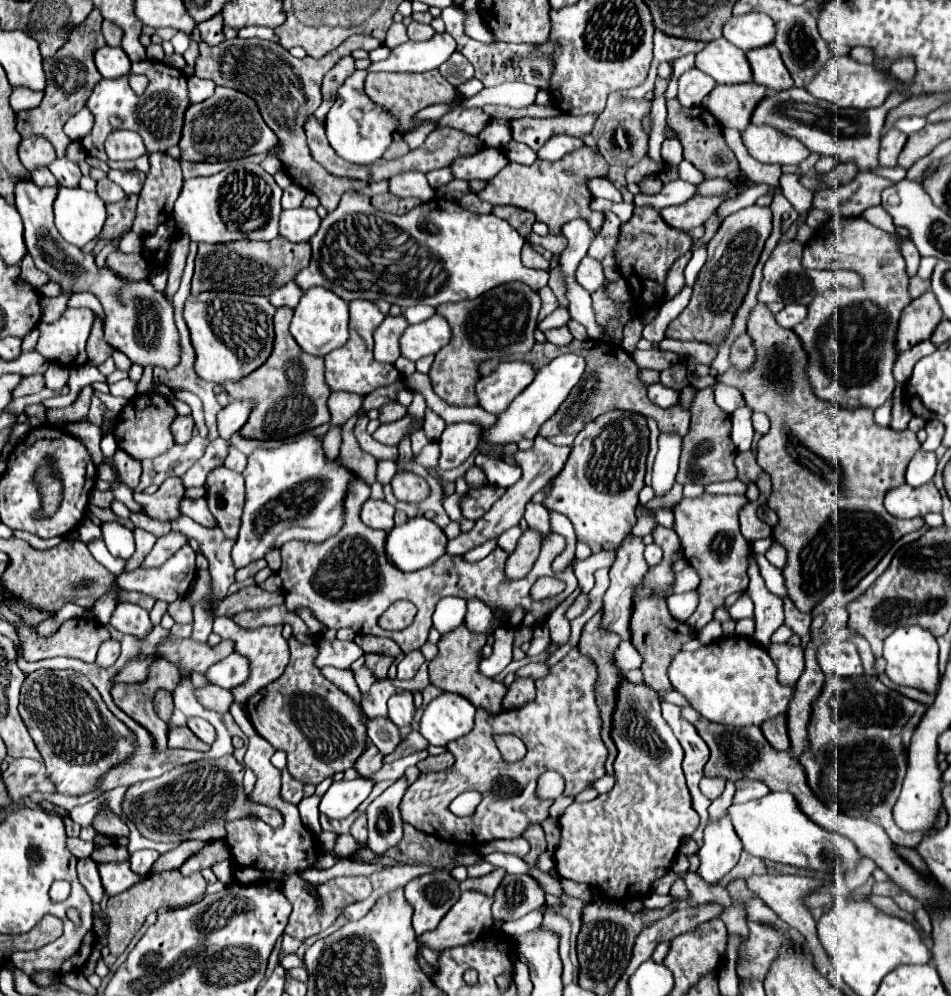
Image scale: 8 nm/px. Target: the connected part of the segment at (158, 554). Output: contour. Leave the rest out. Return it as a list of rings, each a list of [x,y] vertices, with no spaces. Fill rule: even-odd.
[[[170,531],[168,535],[164,535],[156,541],[154,549],[150,551],[150,555],[146,559],[146,565],[148,567],[160,567],[172,553],[176,553],[180,547],[188,545],[188,541],[190,541],[190,537],[186,537],[184,533]]]

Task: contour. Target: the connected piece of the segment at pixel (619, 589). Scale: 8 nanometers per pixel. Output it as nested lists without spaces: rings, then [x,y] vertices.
[[[626,535],[622,541],[622,547],[618,549],[618,557],[614,561],[614,565],[610,567],[610,587],[606,589],[604,597],[602,597],[602,621],[600,627],[608,633],[616,633],[620,635],[622,641],[630,639],[630,617],[632,617],[632,591],[634,587],[644,579],[646,571],[648,571],[648,563],[644,561],[644,543],[638,537]]]

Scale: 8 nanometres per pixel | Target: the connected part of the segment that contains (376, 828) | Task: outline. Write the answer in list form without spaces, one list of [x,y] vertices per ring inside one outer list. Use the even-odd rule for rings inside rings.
[[[406,777],[390,785],[376,801],[368,807],[368,847],[376,855],[384,855],[390,847],[402,839],[402,817],[400,801],[406,793]]]

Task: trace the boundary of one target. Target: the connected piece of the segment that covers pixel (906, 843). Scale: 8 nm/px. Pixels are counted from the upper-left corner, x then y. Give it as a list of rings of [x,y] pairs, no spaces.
[[[828,675],[822,693],[816,697],[810,723],[808,723],[808,749],[798,757],[798,763],[804,767],[808,787],[822,801],[834,801],[840,805],[840,811],[850,817],[864,817],[872,823],[884,827],[892,843],[902,847],[916,847],[922,841],[920,833],[904,833],[896,827],[892,819],[894,803],[900,795],[900,787],[906,775],[906,753],[910,745],[910,737],[922,719],[926,707],[900,695],[898,691],[890,691],[878,677],[838,677]]]

